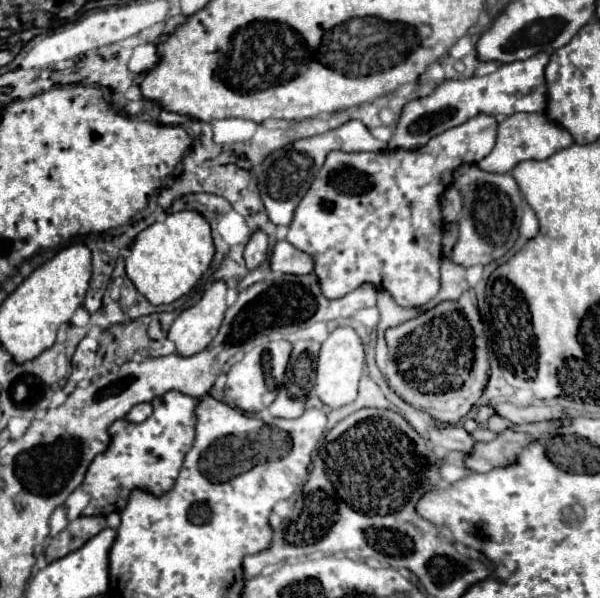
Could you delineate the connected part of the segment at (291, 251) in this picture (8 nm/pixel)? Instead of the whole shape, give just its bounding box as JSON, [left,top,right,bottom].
[272,241,312,275]

